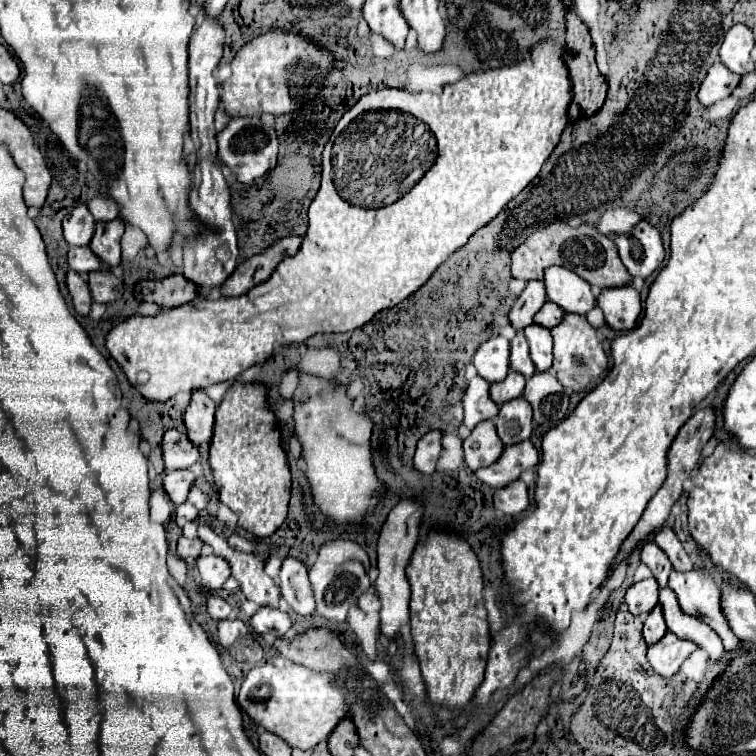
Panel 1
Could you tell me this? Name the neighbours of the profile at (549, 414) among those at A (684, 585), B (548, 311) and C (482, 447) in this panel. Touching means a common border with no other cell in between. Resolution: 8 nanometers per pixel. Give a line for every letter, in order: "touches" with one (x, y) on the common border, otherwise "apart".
A: apart
B: apart
C: apart

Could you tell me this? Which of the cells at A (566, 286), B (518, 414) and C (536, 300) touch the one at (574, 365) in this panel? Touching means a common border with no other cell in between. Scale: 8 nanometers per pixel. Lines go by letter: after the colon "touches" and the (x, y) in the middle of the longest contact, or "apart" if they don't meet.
A: touches (575, 312)
B: apart
C: apart

